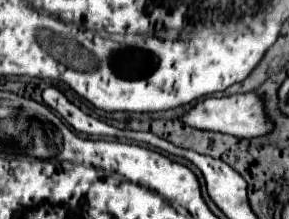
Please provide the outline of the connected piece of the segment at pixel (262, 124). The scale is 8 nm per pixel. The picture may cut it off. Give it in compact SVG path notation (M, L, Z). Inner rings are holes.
M243 93L243 95L229 95L229 97L207 97L205 101L199 101L195 107L191 107L181 121L193 129L203 129L203 131L217 131L217 133L227 133L233 137L261 137L269 133L273 127L271 121L265 117L263 103L255 93Z

